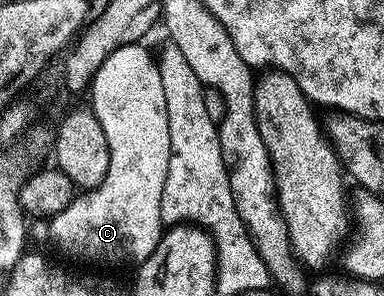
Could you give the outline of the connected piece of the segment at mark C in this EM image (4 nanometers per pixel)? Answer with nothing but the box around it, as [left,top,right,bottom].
[47,44,170,263]

